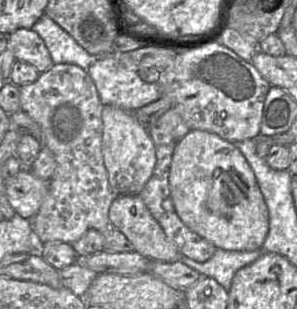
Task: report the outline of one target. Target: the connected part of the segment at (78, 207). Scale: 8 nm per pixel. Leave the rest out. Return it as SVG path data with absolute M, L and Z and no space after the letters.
M53 64L38 79L28 85L18 86L21 110L30 116L42 132L42 146L54 155L56 168L48 180L48 191L38 212L31 219L32 231L41 244L61 241L72 244L89 229L102 229L109 221L109 208L117 196L109 185L104 165L102 142L102 109L96 86L86 70L74 64Z

